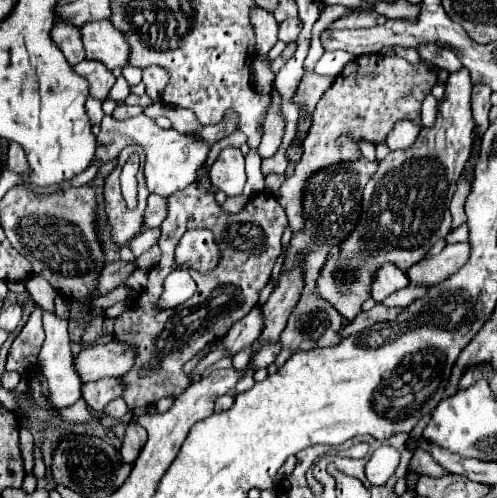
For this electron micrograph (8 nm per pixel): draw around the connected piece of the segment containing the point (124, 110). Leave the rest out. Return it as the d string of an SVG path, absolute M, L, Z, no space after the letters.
M119 105L115 111L113 111L113 119L117 121L123 121L123 119L129 119L129 117L135 117L143 111L143 107L129 107L129 105Z

